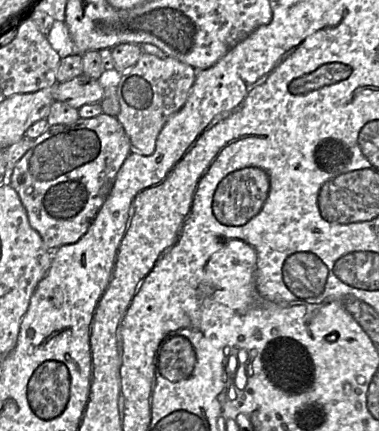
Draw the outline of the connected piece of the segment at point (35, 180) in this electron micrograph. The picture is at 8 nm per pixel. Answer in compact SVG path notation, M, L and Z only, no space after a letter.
M103 112L91 118L79 117L69 124L48 125L44 133L32 141L29 150L14 166L10 186L18 193L25 207L30 226L38 232L51 252L77 242L87 232L131 151L135 150L117 117Z

